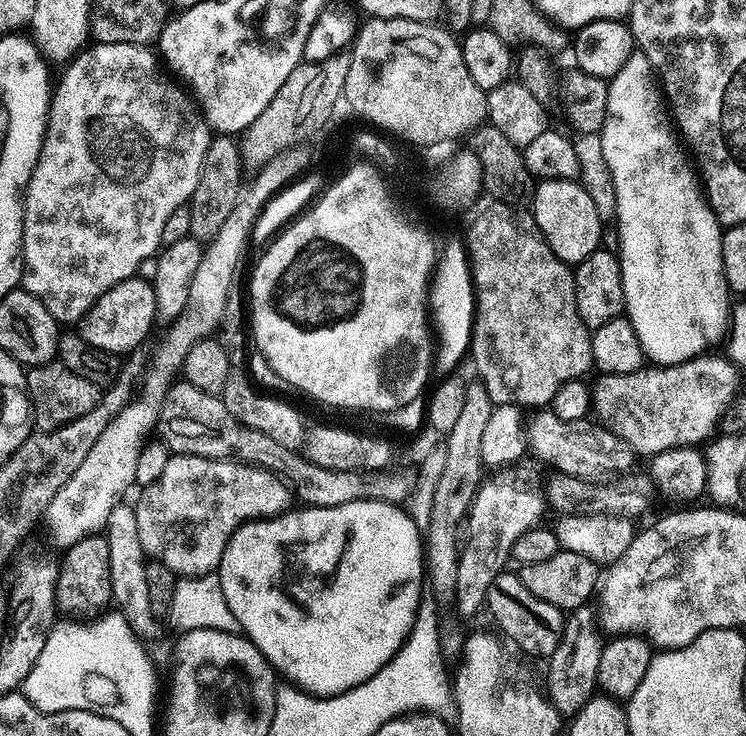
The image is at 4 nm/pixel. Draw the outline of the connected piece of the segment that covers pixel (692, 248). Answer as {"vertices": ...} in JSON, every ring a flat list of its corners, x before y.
{"vertices":[[633,50,626,64,618,70,608,81,608,97,606,98,606,118,603,126,599,130,602,138,602,150,606,154,606,166,610,166,612,175,612,185,616,195,616,214,614,225,616,224,616,236,620,239,618,255,622,266,622,290,624,291,624,311,628,321,634,326,634,334,638,334,638,342,642,346,645,357,653,365,663,366,666,364,681,364,687,360,692,360,695,356,705,355,716,343,723,341,729,335,730,327,730,293,728,283,722,270,722,238,720,233,722,225,717,220,714,210,708,205,707,195,702,187,702,181,674,127,674,121,670,115,670,109,665,101,656,69,639,50]]}

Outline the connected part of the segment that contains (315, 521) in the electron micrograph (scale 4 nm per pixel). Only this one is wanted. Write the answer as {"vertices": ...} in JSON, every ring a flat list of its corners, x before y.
{"vertices":[[358,501,325,509,296,506,280,516,253,520,234,530,230,542,226,542,226,550,222,550,218,579,222,586,222,594,226,598,226,606,230,606,230,614,238,618,240,632,248,637,250,643,258,646,260,655,268,659,269,664,283,679,284,676,288,679,285,681,289,685,299,688,302,692,309,692,311,696,341,696,346,690,365,684,374,674,378,674,378,670,382,670,386,662,396,657,396,651,404,645,404,641,412,632,416,611,420,608,422,599,420,591,425,591,426,588,422,528,400,504]]}

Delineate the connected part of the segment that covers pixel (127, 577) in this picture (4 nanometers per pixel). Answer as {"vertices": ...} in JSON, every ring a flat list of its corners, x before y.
{"vertices":[[121,502,110,510,106,529,110,546,110,582,112,599,120,615,125,616,128,625,141,641,152,640,160,632,161,621,150,610,150,589,146,586,146,553,142,538,138,538,138,518,131,503]]}

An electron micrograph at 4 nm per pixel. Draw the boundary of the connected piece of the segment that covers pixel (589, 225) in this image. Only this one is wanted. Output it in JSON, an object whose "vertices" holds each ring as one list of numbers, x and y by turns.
{"vertices":[[576,180,539,181,531,193,531,200,530,211,532,217,536,219,536,225,542,230,550,250,554,250,554,254,558,254,558,258,562,258,562,262,566,262,570,266,578,265,595,248,601,247,602,240,600,240,600,235,603,234,605,225,602,223,598,210,594,206,594,201,590,199,590,194,586,194,584,187]]}

